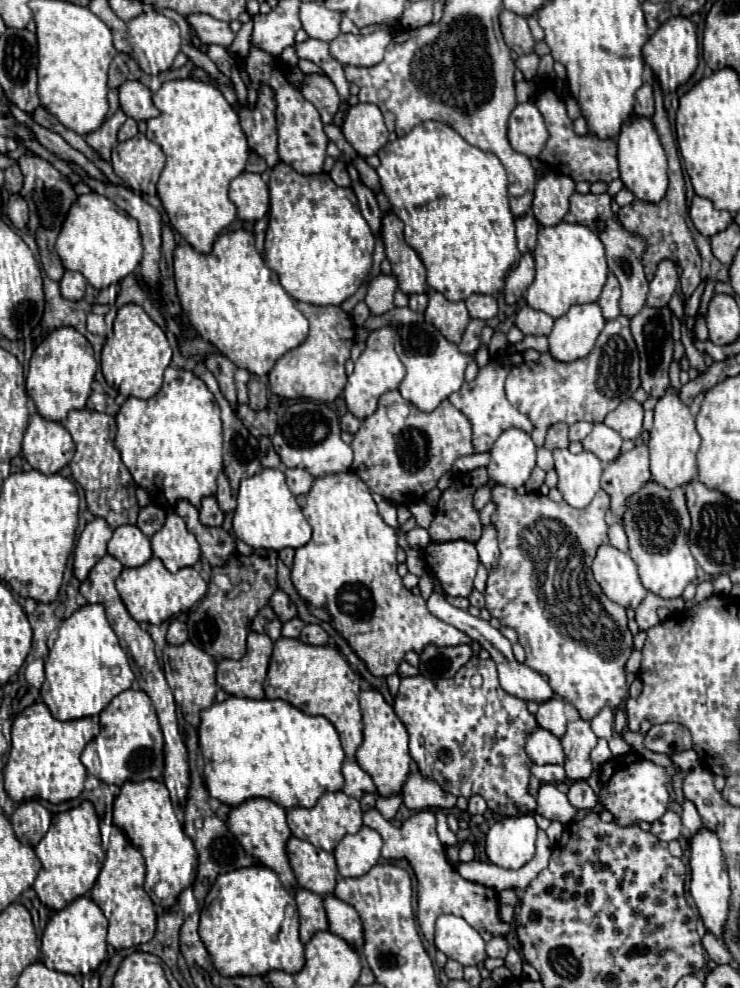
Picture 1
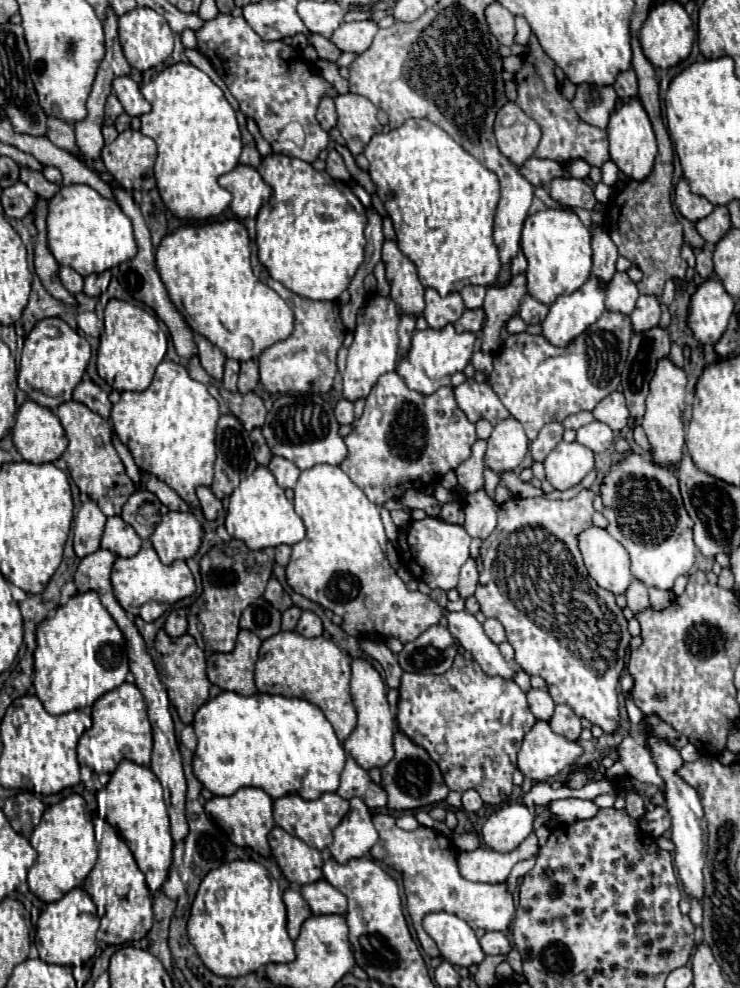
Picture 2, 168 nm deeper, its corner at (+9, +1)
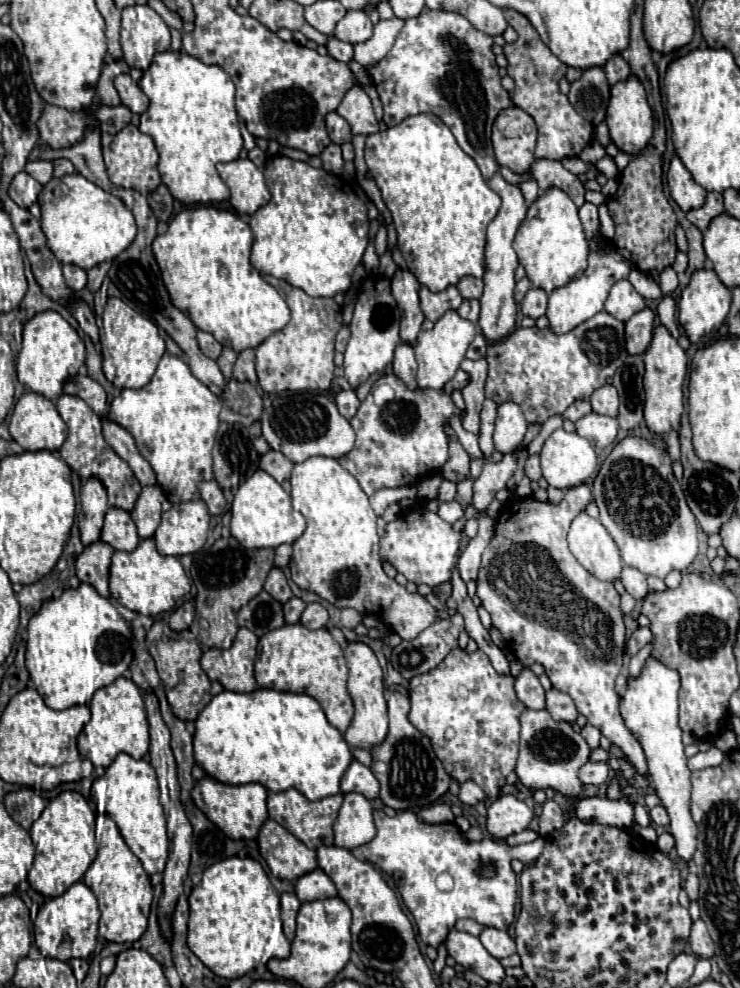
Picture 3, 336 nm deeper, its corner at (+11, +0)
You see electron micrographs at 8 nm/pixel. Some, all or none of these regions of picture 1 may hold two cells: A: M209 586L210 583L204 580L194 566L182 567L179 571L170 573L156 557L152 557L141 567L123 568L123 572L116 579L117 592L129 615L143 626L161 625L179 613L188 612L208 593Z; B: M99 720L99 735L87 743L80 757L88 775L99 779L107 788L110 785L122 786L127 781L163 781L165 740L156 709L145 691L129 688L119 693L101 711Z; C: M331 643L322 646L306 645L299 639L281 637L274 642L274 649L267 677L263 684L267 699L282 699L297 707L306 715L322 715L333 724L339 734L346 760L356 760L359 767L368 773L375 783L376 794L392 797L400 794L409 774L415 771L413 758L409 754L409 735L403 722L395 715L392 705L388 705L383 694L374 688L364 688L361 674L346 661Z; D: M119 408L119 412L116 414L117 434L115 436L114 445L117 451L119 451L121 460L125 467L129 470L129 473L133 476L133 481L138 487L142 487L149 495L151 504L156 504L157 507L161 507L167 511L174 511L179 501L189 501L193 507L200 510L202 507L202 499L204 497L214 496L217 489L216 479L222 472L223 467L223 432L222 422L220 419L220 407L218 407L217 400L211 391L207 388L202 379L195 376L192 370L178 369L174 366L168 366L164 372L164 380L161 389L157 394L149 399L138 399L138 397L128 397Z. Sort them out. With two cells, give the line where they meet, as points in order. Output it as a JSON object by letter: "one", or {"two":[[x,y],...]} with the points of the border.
{"A":"one","B":"one","C":{"two":[[364,688],[358,694],[362,740],[355,752],[356,759]]},"D":"one"}

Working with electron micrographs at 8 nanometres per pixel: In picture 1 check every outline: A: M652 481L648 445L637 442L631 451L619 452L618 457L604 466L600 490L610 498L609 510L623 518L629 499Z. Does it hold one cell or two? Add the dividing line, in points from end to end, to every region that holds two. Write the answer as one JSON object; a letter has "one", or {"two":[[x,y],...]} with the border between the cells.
{"A":"one"}

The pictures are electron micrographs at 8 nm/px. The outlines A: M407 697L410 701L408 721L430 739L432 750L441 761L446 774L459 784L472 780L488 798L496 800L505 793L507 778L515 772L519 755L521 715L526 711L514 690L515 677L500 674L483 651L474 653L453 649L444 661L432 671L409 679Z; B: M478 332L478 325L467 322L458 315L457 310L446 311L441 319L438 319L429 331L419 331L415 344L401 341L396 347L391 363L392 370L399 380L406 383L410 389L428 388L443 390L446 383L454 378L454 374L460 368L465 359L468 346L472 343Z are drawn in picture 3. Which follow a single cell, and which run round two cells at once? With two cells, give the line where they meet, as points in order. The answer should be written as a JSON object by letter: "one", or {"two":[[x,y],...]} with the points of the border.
{"A":"one","B":{"two":[[413,346],[416,361],[414,382],[418,387]]}}

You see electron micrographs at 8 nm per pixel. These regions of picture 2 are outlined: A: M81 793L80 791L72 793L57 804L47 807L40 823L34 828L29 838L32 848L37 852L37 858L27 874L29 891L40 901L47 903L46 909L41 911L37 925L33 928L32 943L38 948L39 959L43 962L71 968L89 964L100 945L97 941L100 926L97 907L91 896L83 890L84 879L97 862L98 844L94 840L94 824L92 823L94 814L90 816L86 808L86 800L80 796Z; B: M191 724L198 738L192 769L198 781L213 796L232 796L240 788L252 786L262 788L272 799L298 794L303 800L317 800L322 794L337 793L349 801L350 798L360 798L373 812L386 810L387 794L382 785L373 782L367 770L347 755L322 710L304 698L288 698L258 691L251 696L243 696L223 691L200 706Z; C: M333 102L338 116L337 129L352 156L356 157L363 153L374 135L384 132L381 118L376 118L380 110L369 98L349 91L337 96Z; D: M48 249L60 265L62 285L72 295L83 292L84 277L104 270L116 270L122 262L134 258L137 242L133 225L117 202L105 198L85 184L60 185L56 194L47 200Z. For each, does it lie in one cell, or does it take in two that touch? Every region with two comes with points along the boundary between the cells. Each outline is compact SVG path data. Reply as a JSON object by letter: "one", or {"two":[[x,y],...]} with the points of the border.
{"A":{"two":[[82,887],[74,887],[59,899],[47,903]]},"B":{"two":[[347,755],[340,772],[336,792]]},"C":"one","D":{"two":[[60,267],[63,264],[69,265],[83,277]]}}

